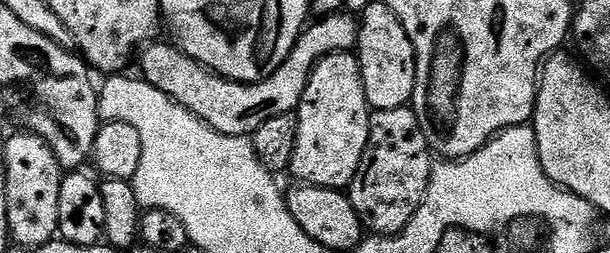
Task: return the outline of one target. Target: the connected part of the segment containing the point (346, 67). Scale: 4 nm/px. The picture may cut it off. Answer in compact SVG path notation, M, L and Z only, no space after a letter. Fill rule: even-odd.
M335 53L316 64L294 116L298 139L290 173L305 185L347 190L358 163L362 163L370 135L370 110L360 78L360 63L352 53Z

